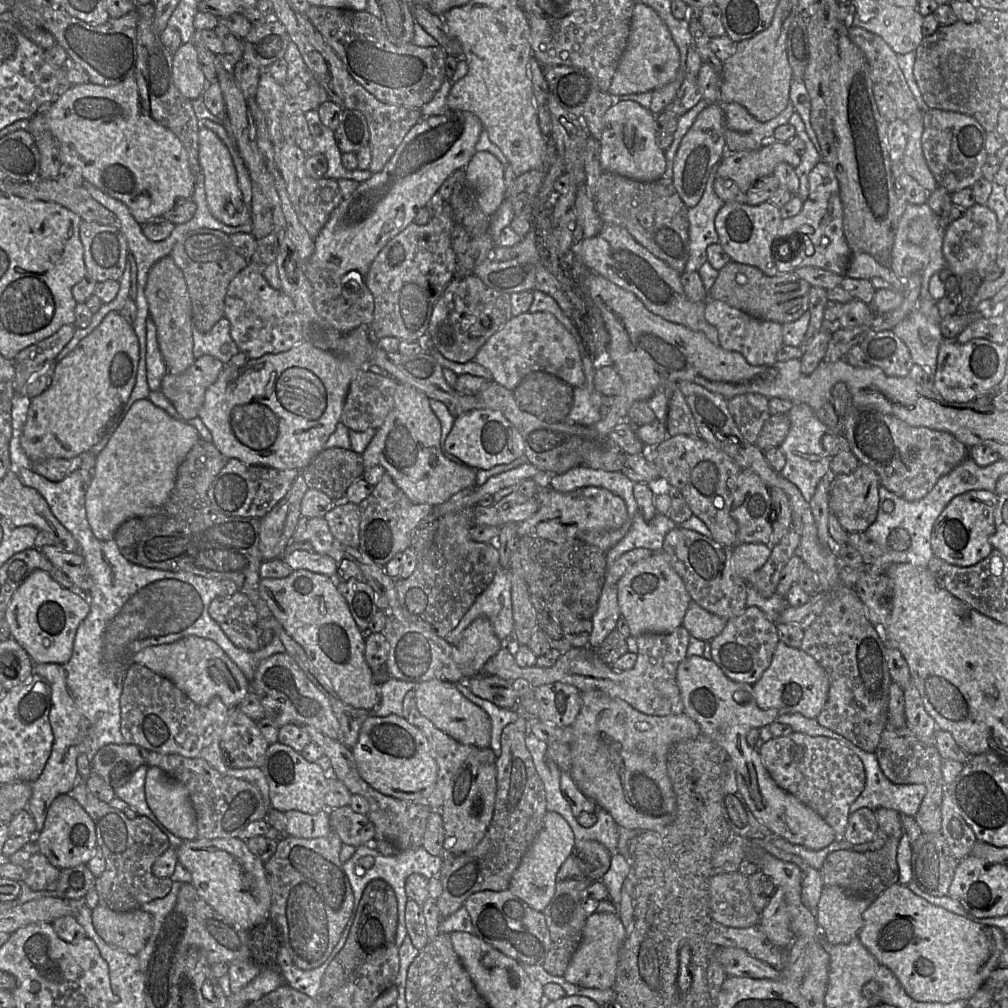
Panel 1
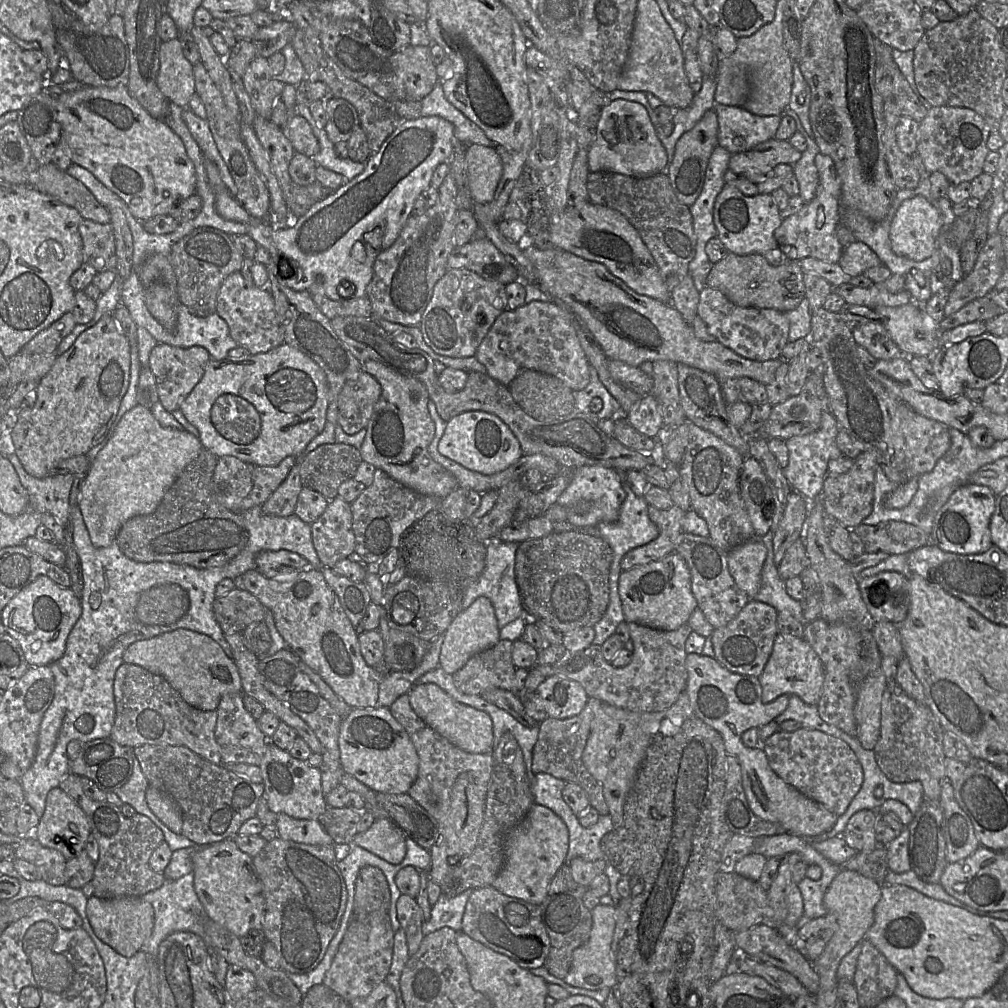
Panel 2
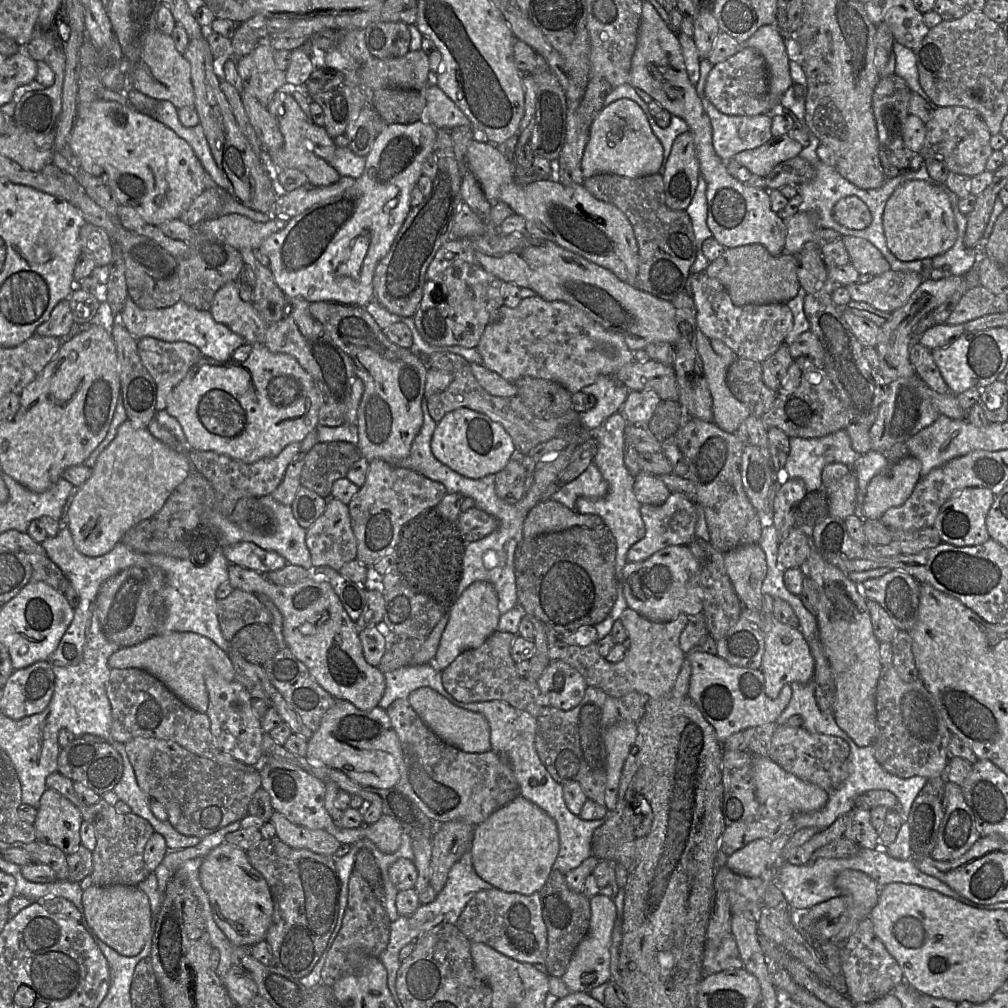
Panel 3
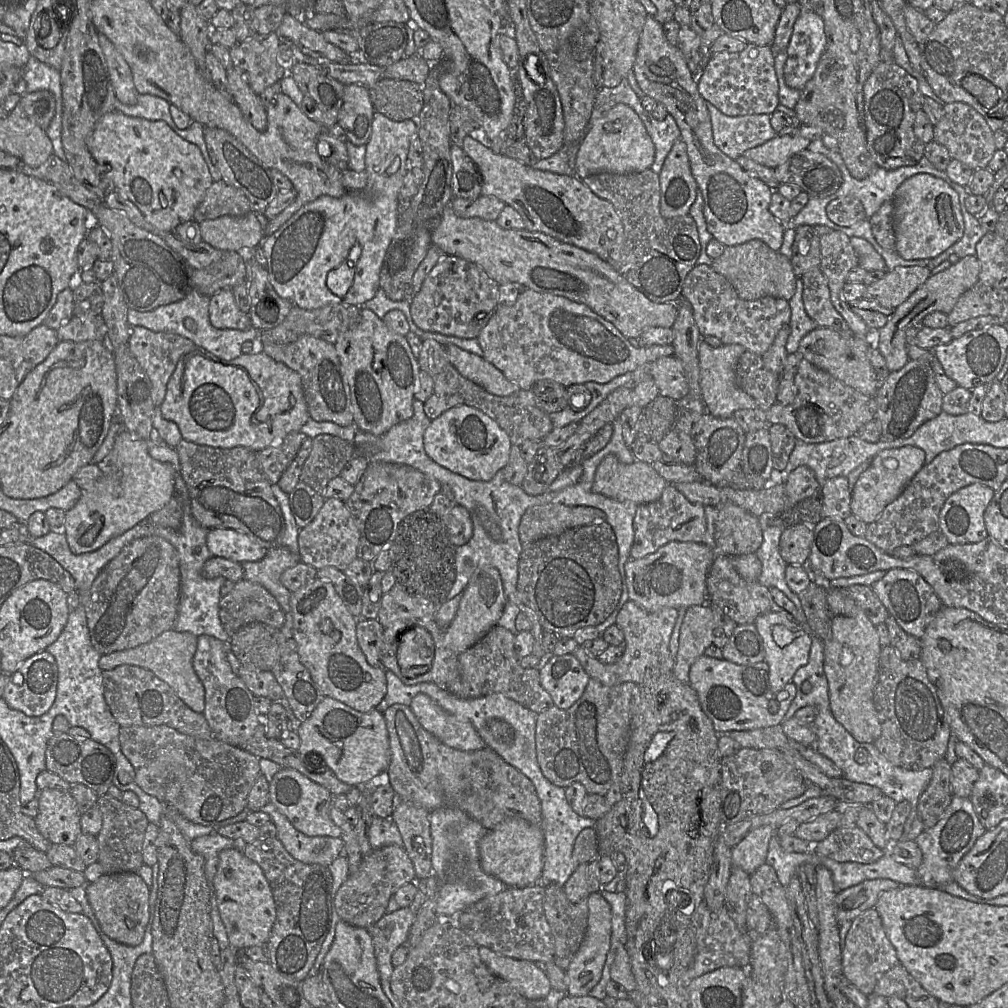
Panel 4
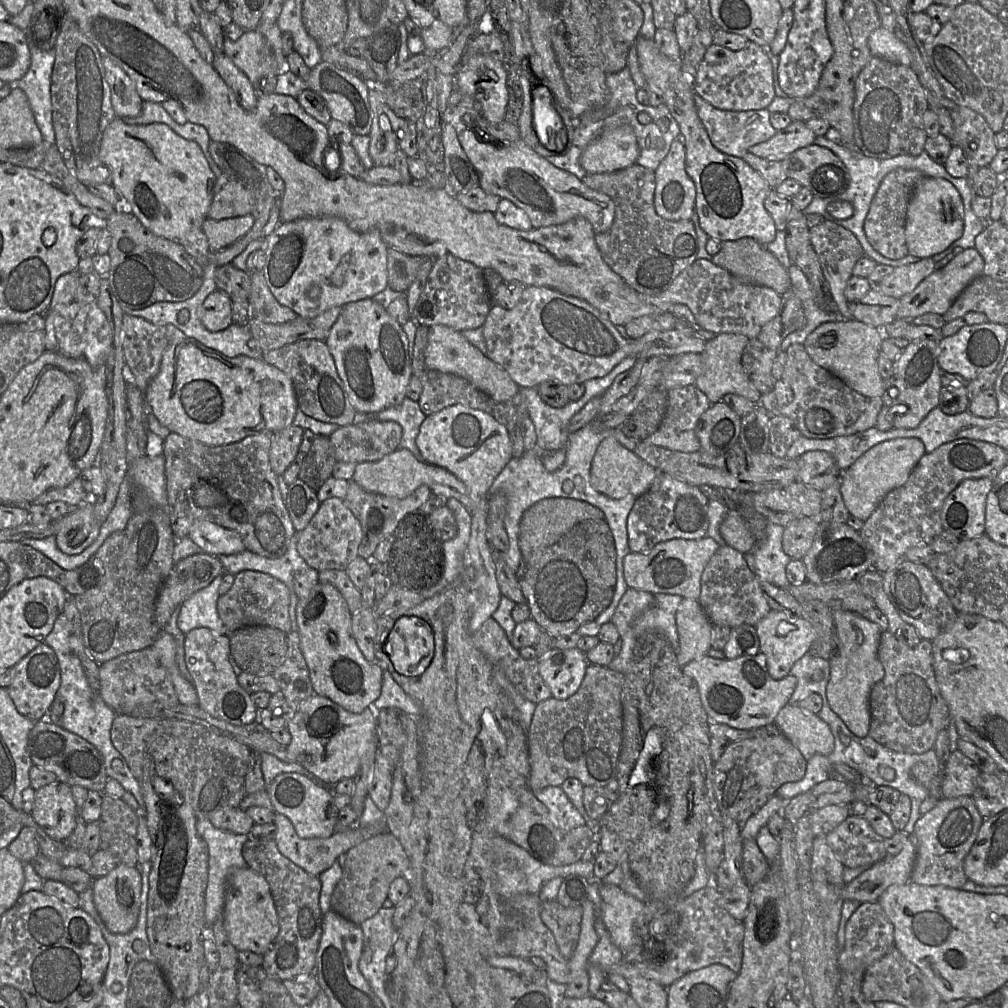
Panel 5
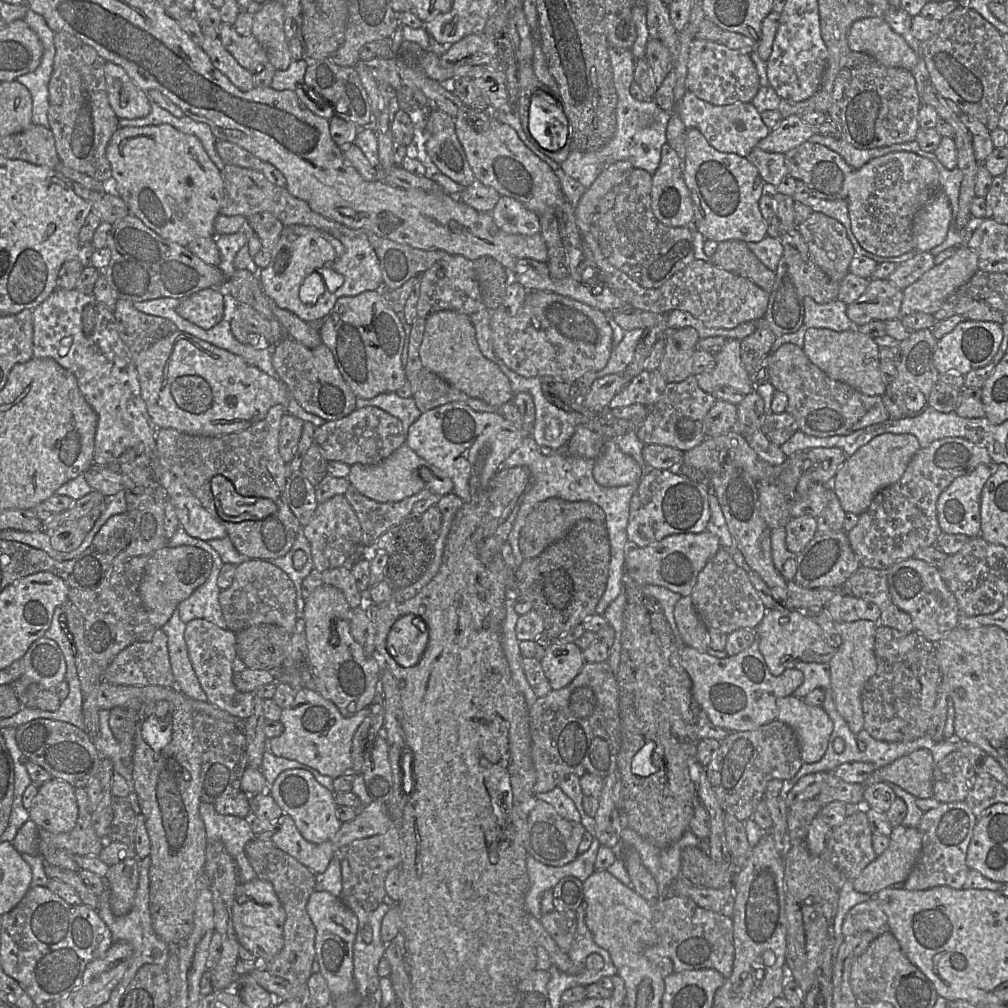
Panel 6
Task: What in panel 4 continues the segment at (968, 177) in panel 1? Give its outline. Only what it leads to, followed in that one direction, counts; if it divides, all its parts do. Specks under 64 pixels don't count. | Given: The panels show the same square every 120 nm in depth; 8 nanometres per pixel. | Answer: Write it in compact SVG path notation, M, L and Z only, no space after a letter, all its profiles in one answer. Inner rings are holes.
M960 102L944 105L943 116L934 126L933 140L943 145L952 159L960 161L974 171L987 168L996 151L994 134L984 117L971 106Z

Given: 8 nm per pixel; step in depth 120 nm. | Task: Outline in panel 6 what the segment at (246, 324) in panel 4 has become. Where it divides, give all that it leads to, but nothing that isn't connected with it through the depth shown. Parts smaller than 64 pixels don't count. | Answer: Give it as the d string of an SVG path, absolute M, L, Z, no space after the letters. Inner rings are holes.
M206 288L180 299L176 312L184 319L208 330L224 318L228 295L220 288Z

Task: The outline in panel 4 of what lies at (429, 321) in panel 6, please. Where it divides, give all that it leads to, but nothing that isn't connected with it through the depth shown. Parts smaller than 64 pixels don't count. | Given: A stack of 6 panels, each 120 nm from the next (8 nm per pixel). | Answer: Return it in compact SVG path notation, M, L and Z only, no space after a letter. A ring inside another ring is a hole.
M456 345L444 346L450 363L465 378L476 383L488 393L496 396L510 396L520 387L482 356L468 352Z

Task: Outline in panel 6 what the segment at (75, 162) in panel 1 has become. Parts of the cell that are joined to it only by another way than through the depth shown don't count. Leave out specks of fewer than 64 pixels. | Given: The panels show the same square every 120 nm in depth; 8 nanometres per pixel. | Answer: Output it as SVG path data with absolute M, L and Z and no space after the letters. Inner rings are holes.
M170 124L119 127L107 145L106 157L117 183L117 193L130 214L139 218L160 237L185 247L196 238L215 237L214 220L220 214L223 204L224 183L221 171L196 136L180 132Z

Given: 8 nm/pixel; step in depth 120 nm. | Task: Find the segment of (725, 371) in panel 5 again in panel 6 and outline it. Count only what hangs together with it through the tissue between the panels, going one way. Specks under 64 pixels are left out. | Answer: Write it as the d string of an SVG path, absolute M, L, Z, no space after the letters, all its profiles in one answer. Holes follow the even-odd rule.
M727 339L715 354L715 360L711 371L696 376L703 391L714 394L720 387L728 386L747 395L755 389L741 361L740 340Z

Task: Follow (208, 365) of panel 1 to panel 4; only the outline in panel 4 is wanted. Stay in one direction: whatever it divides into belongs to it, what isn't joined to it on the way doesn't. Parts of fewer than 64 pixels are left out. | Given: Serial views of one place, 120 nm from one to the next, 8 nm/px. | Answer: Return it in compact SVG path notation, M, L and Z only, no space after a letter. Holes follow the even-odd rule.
M142 326L131 327L128 347L152 383L152 399L156 407L160 407L165 398L167 383L178 361L195 346L188 338L175 333L154 332Z

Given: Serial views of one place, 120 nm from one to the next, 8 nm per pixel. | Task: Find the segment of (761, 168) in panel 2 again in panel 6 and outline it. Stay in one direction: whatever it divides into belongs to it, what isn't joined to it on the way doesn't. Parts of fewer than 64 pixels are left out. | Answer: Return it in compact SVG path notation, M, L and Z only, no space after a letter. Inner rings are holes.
M791 115L783 118L779 126L772 129L756 147L769 153L785 154L808 141L816 133L818 133L818 127L805 123L801 116Z

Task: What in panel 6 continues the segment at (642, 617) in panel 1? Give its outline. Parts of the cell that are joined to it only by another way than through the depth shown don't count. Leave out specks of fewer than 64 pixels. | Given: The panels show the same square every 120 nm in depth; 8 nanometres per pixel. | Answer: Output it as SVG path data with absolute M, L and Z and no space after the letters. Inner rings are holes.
M708 530L673 534L645 547L629 546L625 553L624 568L640 585L662 586L681 596L691 596L698 574L720 548L719 538Z

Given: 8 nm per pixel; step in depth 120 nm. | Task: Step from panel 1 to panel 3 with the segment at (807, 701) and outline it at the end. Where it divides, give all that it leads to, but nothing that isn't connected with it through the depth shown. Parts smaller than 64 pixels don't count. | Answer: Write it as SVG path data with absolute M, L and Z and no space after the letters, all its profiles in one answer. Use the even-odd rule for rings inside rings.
M763 613L765 625L765 651L761 670L765 677L766 694L775 699L786 684L799 682L806 684L813 680L815 660L810 646L799 628L793 628L778 621L773 613Z

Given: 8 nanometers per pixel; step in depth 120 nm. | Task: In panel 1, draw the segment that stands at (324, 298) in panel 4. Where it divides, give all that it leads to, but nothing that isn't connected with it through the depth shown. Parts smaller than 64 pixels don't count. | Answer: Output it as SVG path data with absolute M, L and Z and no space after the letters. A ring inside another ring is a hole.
M448 111L442 115L423 117L409 130L397 147L389 152L389 160L384 168L360 183L355 191L333 210L314 238L314 253L310 262L339 277L349 271L357 272L364 281L374 259L387 243L415 220L418 210L426 207L452 173L464 170L476 152L475 146L482 130L481 121L469 111Z

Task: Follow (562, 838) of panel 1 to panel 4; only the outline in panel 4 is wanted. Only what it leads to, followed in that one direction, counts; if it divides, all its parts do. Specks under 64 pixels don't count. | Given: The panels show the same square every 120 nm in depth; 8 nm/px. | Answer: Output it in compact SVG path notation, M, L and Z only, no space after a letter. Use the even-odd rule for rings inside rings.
M510 817L489 830L479 841L482 870L507 885L524 888L537 884L542 875L545 856L545 839L541 826L520 817Z

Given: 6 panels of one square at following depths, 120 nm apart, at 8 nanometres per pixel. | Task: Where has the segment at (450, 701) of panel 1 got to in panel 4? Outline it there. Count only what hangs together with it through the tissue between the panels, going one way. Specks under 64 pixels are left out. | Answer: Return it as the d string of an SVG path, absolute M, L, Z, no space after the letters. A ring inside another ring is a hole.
M417 694L409 707L420 725L445 745L462 751L477 751L486 747L484 740L469 721L459 720L447 713L426 694Z

